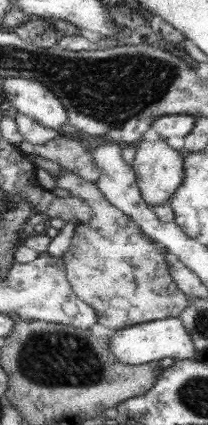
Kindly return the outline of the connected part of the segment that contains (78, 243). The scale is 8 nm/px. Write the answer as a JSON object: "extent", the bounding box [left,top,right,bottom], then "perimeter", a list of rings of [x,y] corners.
{"extent":[54,171,189,329],"perimeter":[[[66,171],[54,174],[60,188],[70,191],[70,195],[86,200],[94,211],[94,218],[87,224],[78,224],[71,245],[63,257],[67,269],[68,279],[76,295],[88,302],[99,313],[99,323],[111,329],[124,329],[128,326],[143,324],[144,322],[158,321],[168,317],[180,317],[188,305],[189,295],[180,289],[172,278],[171,265],[166,260],[164,250],[152,242],[152,238],[123,209],[116,207],[104,196],[96,182]]]}

